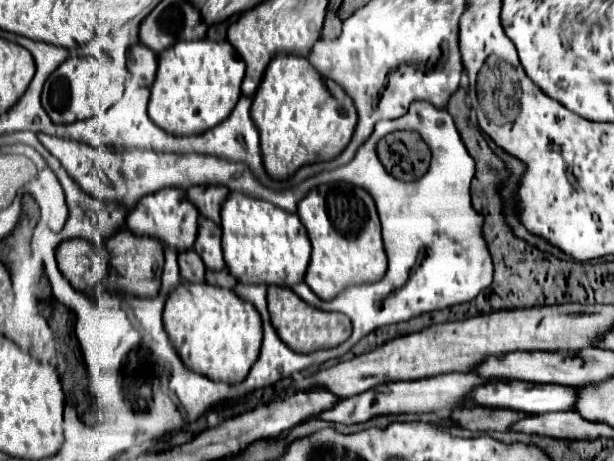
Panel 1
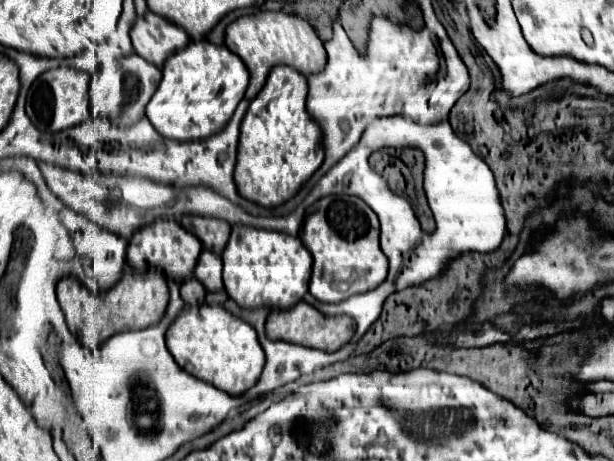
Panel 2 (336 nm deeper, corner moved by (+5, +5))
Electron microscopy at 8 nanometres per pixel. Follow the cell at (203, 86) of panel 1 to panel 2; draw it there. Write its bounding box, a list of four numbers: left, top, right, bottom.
[147,42,247,140]

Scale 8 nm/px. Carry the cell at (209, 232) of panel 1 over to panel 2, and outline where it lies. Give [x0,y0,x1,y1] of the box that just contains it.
[195,250,223,292]

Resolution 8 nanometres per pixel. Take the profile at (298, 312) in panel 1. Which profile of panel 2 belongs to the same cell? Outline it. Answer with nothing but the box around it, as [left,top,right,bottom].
[265,302,355,352]

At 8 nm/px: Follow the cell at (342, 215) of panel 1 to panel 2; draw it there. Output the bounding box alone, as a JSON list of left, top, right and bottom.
[299,196,387,302]

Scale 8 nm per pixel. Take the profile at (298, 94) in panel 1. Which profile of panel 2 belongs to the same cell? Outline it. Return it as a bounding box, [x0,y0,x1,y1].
[235,66,323,208]

